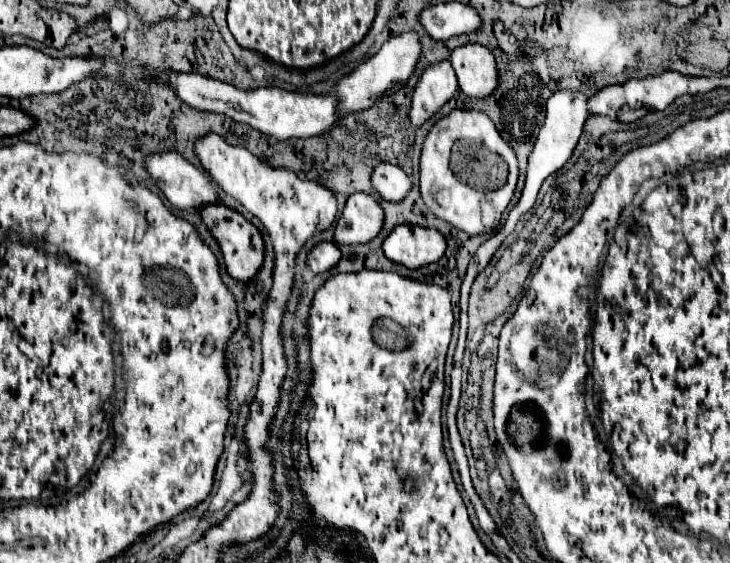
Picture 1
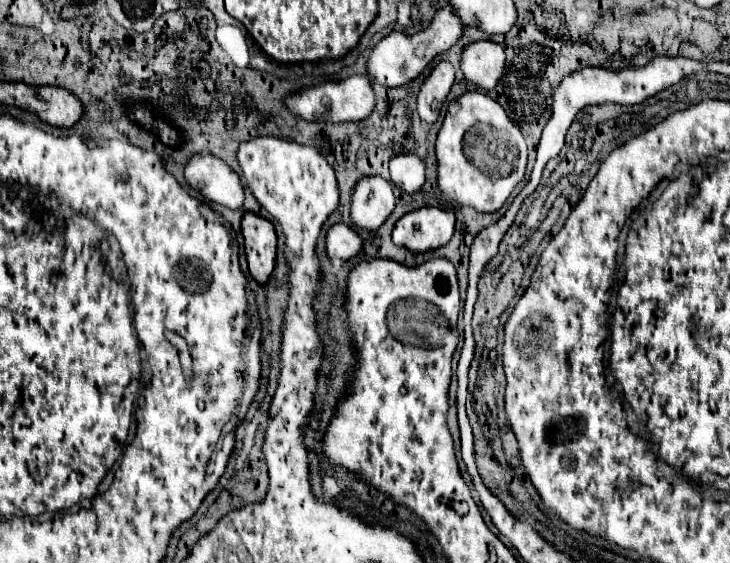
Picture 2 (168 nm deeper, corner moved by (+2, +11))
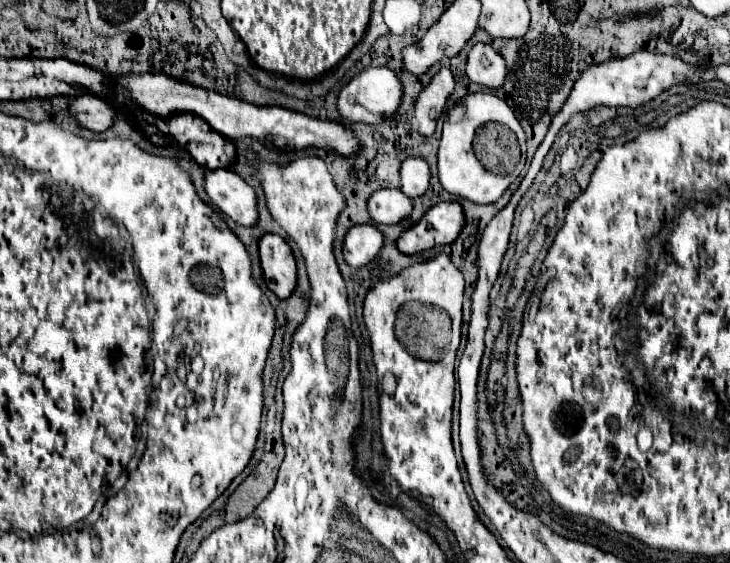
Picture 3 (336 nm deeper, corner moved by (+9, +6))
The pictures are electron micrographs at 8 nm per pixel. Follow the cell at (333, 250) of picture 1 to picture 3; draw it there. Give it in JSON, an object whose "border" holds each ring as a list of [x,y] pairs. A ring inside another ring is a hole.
{"border":[[[373,223],[351,227],[343,241],[345,259],[353,269],[365,267],[373,259],[377,259],[381,247],[383,247],[383,235]]]}

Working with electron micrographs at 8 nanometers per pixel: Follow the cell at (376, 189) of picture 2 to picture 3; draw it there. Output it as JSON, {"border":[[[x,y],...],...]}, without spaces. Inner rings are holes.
{"border":[[[379,189],[369,199],[369,215],[373,223],[401,223],[413,211],[413,199],[401,189]]]}

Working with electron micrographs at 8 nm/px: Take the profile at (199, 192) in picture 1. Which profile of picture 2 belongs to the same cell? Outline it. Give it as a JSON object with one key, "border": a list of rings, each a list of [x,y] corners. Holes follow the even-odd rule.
{"border":[[[194,154],[186,160],[184,178],[202,198],[238,210],[244,202],[244,188],[238,174],[212,154]]]}

